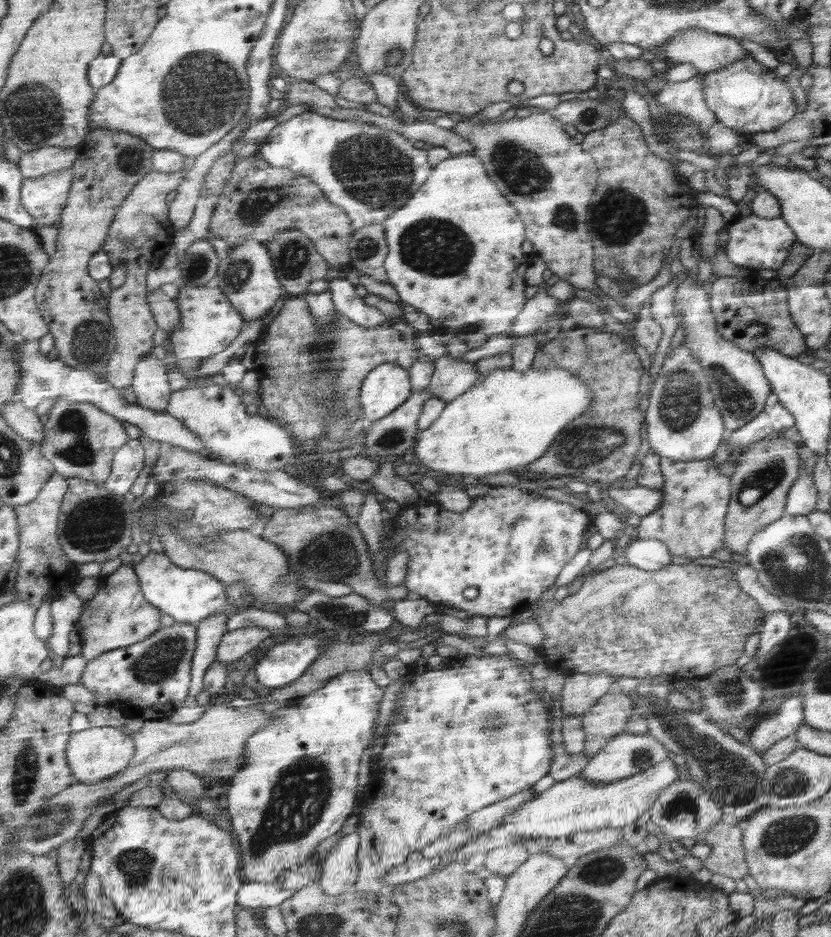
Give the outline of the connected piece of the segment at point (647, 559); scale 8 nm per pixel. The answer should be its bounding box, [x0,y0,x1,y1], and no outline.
[620,538,672,571]

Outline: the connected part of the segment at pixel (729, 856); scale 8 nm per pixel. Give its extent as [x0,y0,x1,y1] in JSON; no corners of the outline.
[698,821,748,881]

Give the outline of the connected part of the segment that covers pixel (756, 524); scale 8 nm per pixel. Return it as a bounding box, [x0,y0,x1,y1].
[728,437,802,559]

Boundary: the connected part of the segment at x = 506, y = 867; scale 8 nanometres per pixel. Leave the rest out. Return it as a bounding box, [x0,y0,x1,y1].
[472,842,529,879]

